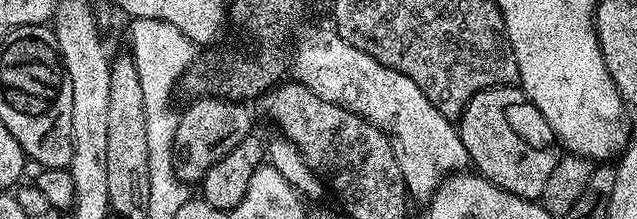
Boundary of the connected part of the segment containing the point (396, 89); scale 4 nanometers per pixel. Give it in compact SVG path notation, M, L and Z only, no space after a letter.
M334 28L311 29L304 37L297 38L291 49L291 65L295 68L294 80L306 85L313 95L364 117L388 137L408 194L414 200L416 197L420 203L430 201L448 175L471 165L471 157L465 151L465 143L461 143L456 122L441 115L409 75L401 75L401 71L377 63L373 55L357 51L357 47L345 43Z

